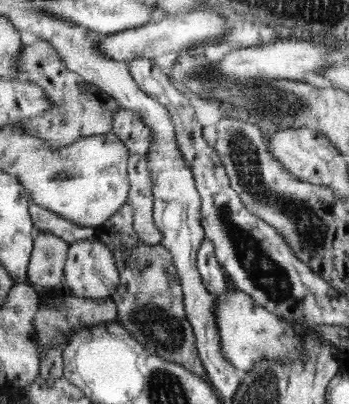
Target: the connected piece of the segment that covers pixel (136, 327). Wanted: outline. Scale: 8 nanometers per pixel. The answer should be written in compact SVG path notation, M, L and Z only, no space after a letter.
M126 204L107 223L95 228L96 238L100 241L104 240L104 244L108 248L112 248L121 275L119 291L111 299L117 305L119 312L116 320L124 325L129 334L139 340L140 344L143 344L152 354L166 358L166 361L180 364L197 376L207 378L207 369L199 355L199 340L196 338L195 328L187 316L184 304L184 285L180 272L176 269L175 257L162 245L144 243L140 239L140 234L136 233L134 224L134 209Z

